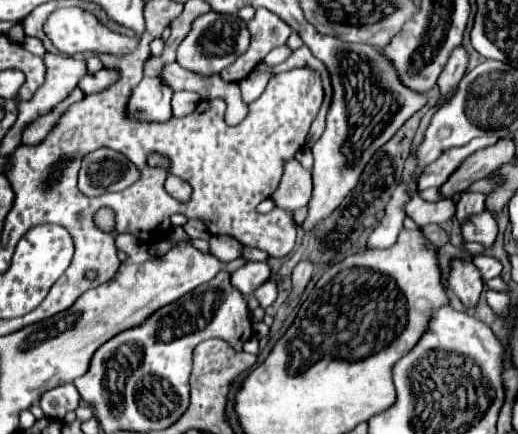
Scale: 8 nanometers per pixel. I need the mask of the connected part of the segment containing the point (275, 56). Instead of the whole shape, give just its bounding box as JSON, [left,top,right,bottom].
[263,45,291,67]

